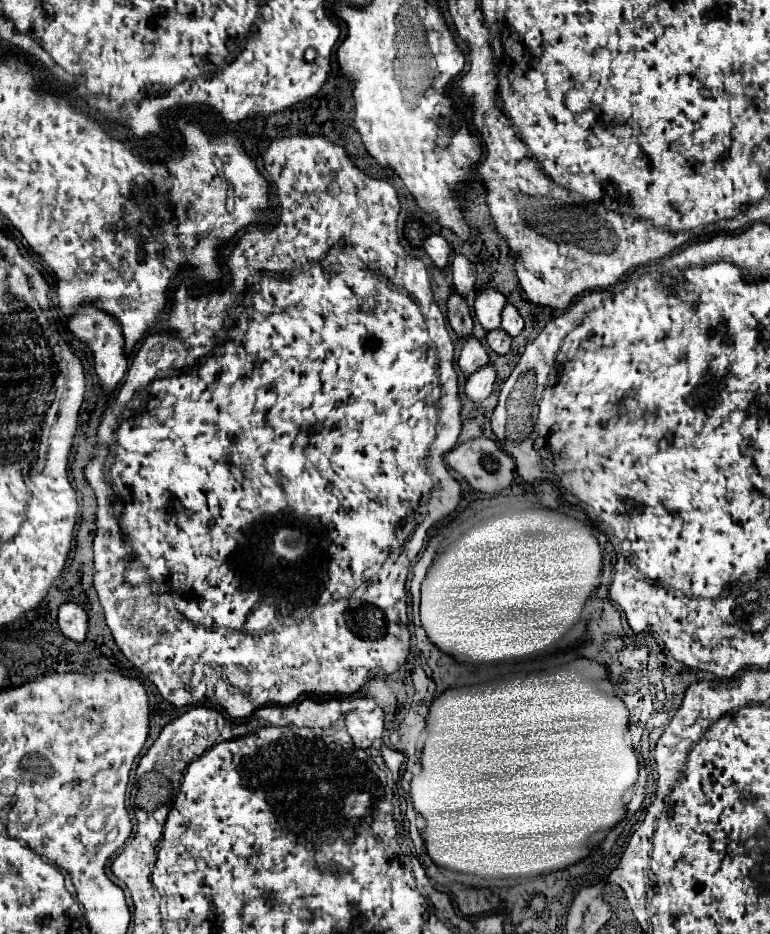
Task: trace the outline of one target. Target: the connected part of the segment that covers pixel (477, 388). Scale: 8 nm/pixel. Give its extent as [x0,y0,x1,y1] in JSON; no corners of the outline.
[465,364,495,402]

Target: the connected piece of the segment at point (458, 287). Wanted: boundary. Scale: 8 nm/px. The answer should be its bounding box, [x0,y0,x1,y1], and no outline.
[453,254,475,298]

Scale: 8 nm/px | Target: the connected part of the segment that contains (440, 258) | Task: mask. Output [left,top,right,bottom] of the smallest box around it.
[423,234,449,270]

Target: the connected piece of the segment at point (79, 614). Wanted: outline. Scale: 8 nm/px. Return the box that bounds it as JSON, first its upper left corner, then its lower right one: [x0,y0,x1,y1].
[59,602,87,642]

